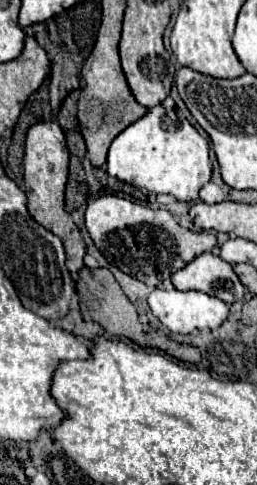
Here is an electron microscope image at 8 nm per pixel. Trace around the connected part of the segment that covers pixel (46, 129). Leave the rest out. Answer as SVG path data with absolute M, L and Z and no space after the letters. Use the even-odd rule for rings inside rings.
M57 121L35 123L27 131L27 143L23 158L23 185L22 189L27 195L27 209L31 217L55 233L65 247L67 253L67 267L71 273L77 273L83 267L85 243L77 225L73 223L71 215L65 211L65 183L67 183L67 167L69 167L69 151L65 145L65 135Z

